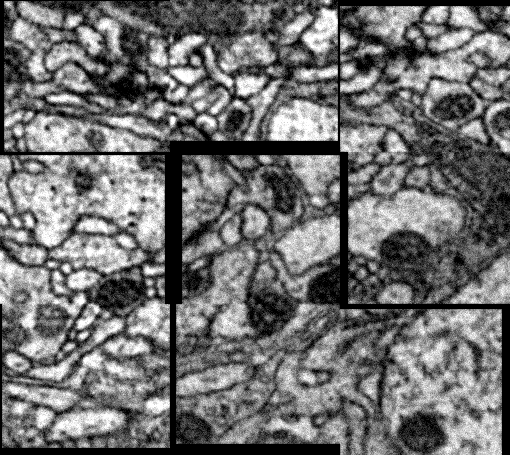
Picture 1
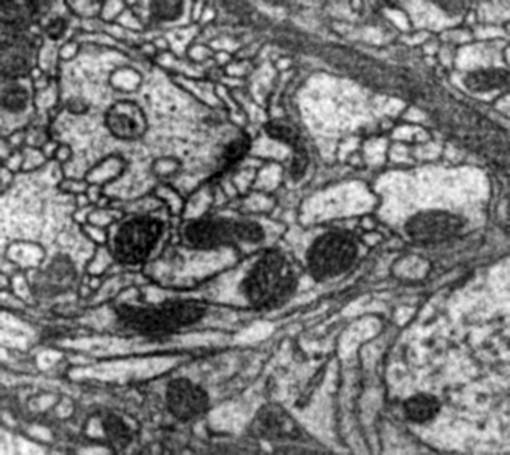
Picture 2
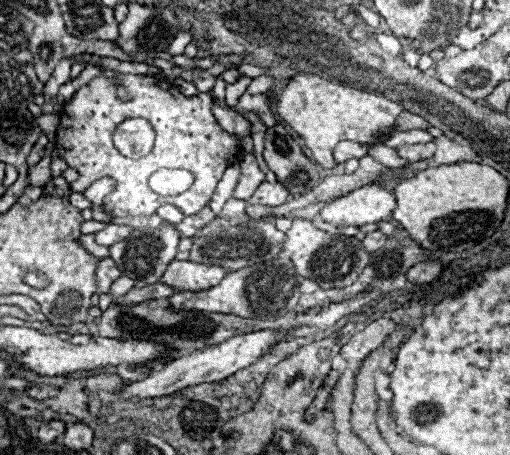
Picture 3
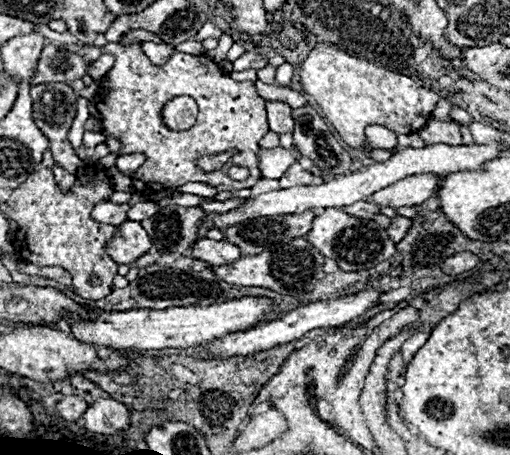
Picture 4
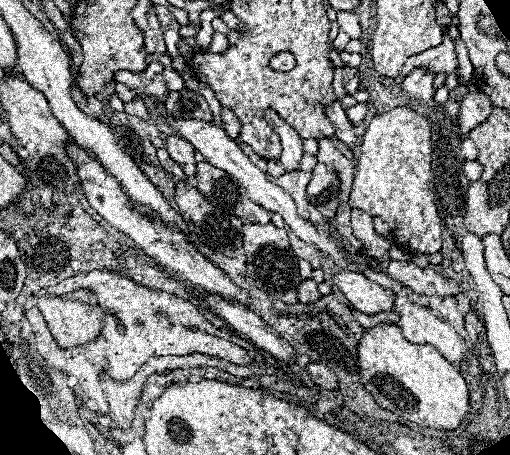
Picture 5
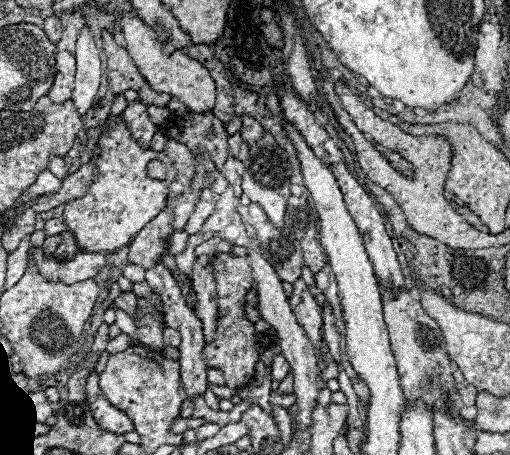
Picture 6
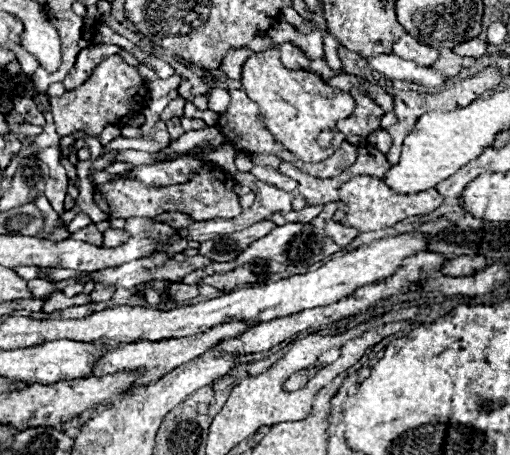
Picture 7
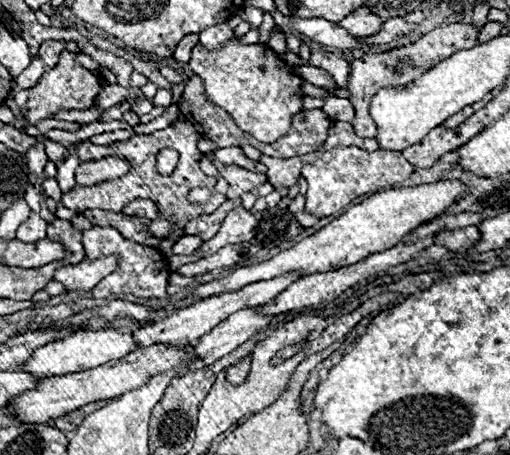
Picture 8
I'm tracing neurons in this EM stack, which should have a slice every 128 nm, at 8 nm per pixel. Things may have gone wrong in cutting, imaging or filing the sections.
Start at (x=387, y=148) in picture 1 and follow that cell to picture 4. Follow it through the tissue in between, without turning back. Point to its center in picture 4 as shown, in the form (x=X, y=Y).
(x=442, y=113)

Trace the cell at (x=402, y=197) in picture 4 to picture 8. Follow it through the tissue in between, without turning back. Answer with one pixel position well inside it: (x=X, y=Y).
(x=404, y=116)

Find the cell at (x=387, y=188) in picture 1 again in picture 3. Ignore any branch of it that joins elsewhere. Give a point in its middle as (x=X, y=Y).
(x=386, y=156)

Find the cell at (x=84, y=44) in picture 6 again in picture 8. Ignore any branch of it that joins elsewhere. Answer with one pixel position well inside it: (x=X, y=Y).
(x=317, y=29)

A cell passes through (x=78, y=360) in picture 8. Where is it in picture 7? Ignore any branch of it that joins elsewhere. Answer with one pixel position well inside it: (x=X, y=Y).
(x=65, y=360)

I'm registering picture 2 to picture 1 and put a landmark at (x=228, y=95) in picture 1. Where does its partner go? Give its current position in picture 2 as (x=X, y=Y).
(x=267, y=65)

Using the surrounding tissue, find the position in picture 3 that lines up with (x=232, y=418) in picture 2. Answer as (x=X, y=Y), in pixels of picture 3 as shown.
(x=248, y=431)

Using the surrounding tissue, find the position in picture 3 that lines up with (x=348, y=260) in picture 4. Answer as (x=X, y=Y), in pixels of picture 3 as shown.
(x=319, y=273)

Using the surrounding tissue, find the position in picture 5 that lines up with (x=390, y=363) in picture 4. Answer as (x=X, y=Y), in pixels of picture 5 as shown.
(x=195, y=371)

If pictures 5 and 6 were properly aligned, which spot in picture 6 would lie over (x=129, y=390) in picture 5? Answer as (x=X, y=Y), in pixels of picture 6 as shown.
(x=456, y=113)

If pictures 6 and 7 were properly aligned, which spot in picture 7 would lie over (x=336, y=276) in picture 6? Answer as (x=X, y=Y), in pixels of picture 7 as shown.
(x=198, y=302)

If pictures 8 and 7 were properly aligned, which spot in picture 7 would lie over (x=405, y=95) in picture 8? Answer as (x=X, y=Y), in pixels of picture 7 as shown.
(x=439, y=125)

